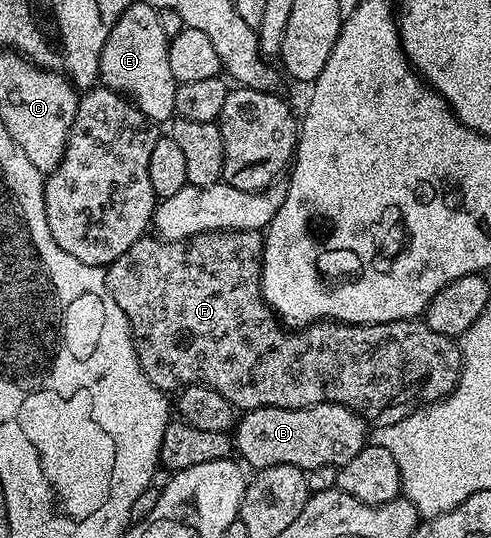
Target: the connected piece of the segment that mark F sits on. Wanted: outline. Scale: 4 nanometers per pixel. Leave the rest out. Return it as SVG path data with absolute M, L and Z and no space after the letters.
M217 230L185 238L183 242L163 242L157 236L143 236L140 240L136 240L136 244L132 244L132 248L128 248L128 252L124 252L124 256L120 256L110 266L105 267L108 293L112 296L112 300L116 300L116 304L120 304L120 312L124 312L130 325L130 332L134 335L134 351L140 360L140 368L157 390L177 392L183 386L207 386L220 392L224 400L228 400L242 412L265 406L308 408L312 404L335 402L344 408L355 410L366 419L367 423L387 426L404 420L404 416L408 416L420 406L429 406L432 402L448 397L456 388L458 378L462 374L462 351L459 343L448 336L440 336L440 332L432 332L432 328L428 328L422 320L401 318L388 324L371 326L349 326L346 322L327 320L305 327L304 332L287 332L274 311L262 299L262 239L263 235L257 230Z

